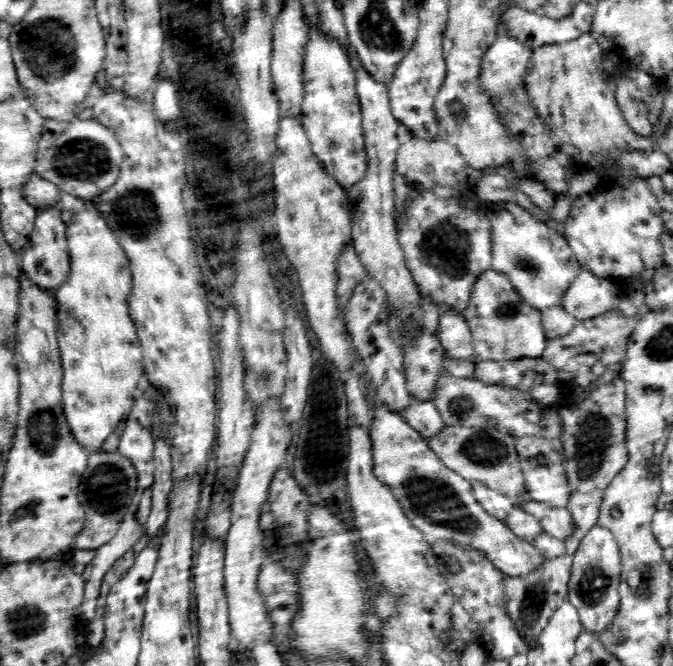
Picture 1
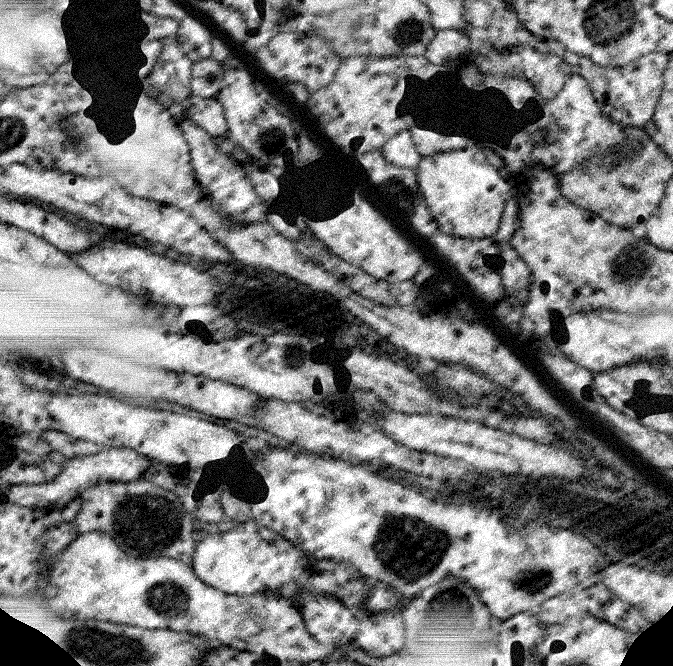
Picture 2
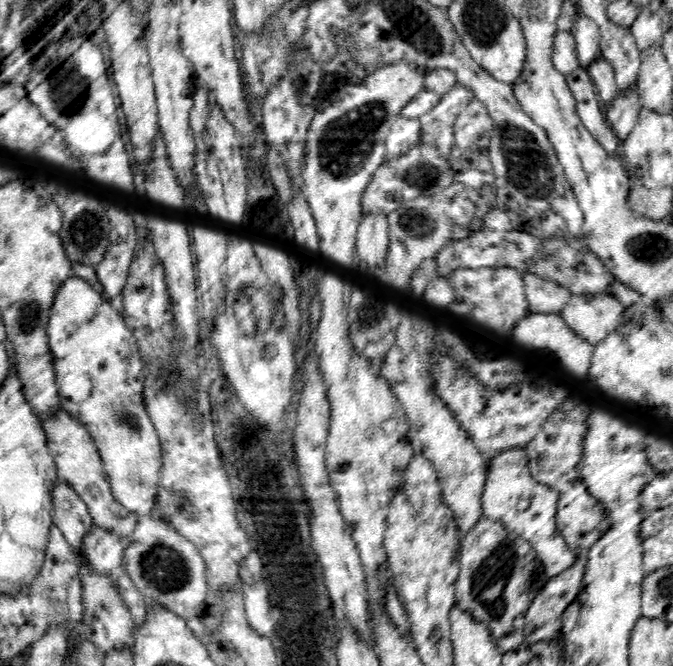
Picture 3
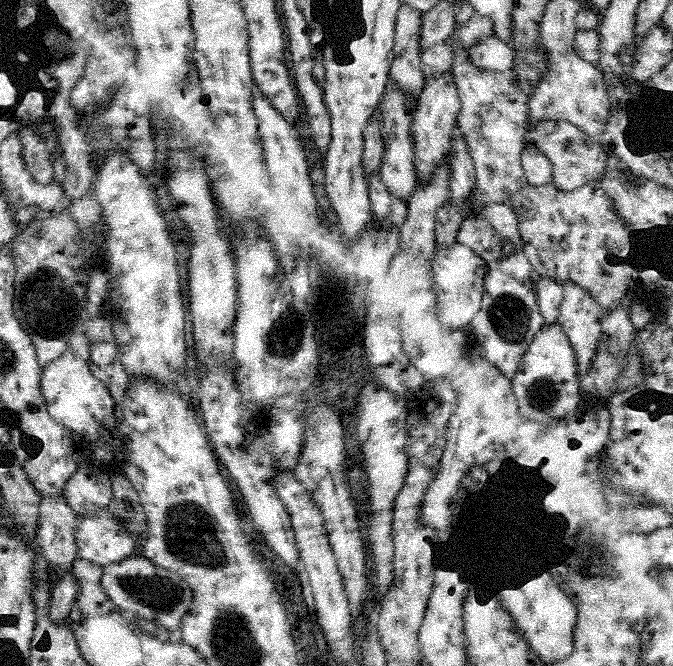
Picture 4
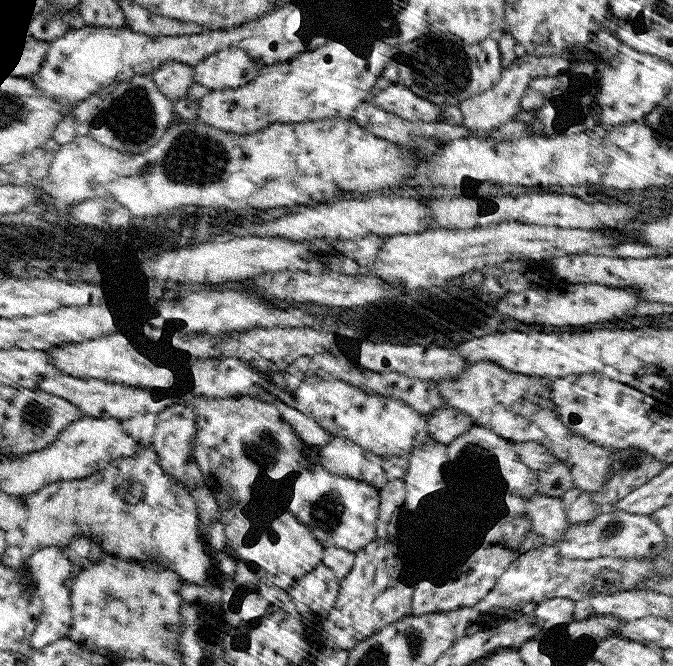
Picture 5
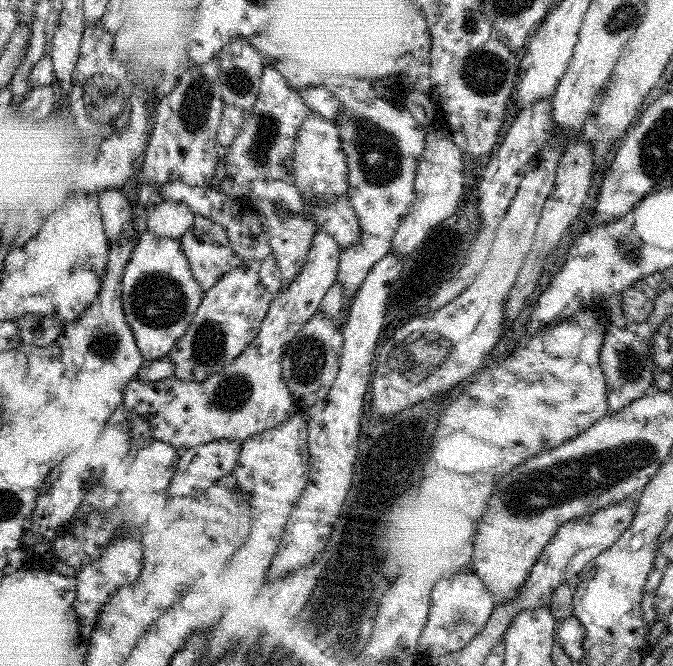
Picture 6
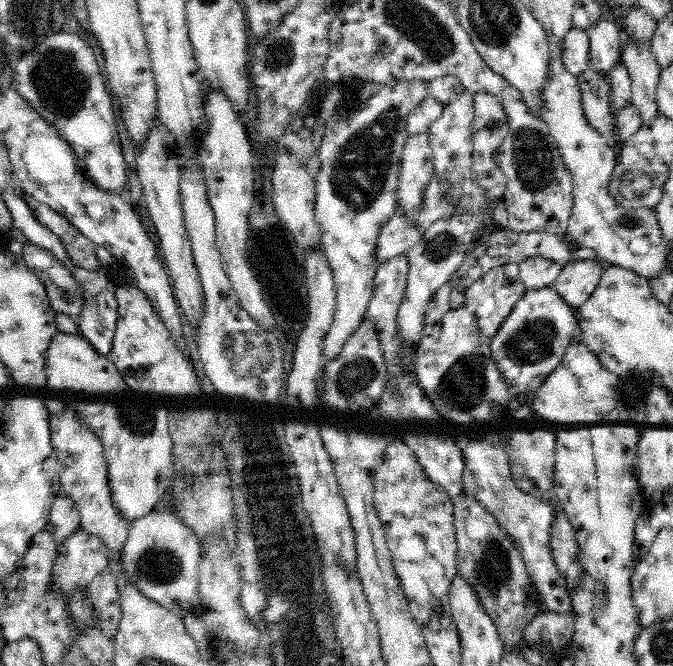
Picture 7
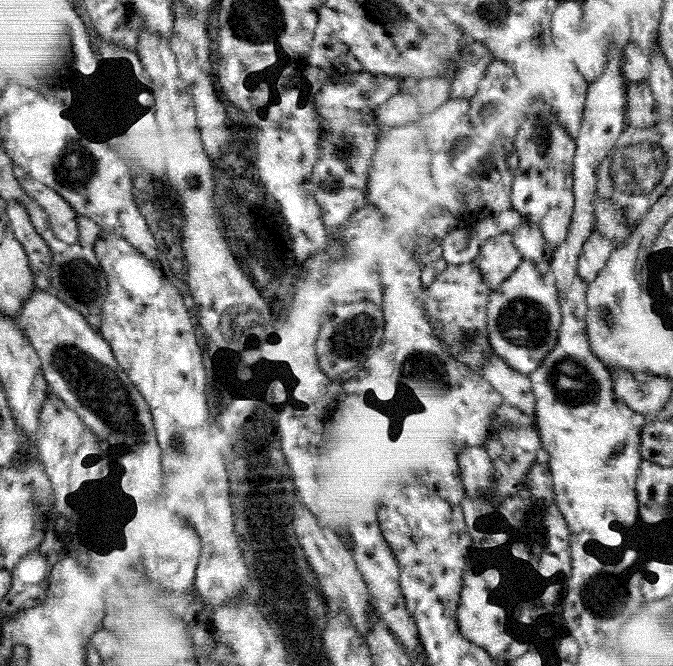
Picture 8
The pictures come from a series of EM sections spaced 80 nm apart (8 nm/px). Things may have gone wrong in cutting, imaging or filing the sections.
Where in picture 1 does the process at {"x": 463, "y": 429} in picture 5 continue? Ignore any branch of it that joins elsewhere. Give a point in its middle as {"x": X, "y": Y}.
{"x": 425, "y": 416}

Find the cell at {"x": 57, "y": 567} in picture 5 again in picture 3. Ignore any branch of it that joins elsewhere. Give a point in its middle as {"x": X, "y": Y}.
{"x": 660, "y": 489}

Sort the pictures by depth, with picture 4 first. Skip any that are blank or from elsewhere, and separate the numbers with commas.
4, 2, 5, 1, 3, 7, 6, 8

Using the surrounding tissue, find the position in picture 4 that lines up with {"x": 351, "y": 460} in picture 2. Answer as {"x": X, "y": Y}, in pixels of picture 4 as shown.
{"x": 217, "y": 452}

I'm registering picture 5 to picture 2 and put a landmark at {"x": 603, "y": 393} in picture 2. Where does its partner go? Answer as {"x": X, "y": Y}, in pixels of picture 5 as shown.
{"x": 52, "y": 400}

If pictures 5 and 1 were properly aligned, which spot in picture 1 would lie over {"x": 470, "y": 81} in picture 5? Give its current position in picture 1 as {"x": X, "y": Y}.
{"x": 117, "y": 511}

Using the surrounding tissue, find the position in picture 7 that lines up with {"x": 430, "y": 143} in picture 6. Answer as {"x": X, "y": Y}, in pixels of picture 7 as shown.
{"x": 312, "y": 141}

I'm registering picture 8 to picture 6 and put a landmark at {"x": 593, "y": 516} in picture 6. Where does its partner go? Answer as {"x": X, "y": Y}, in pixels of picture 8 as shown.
{"x": 79, "y": 436}

